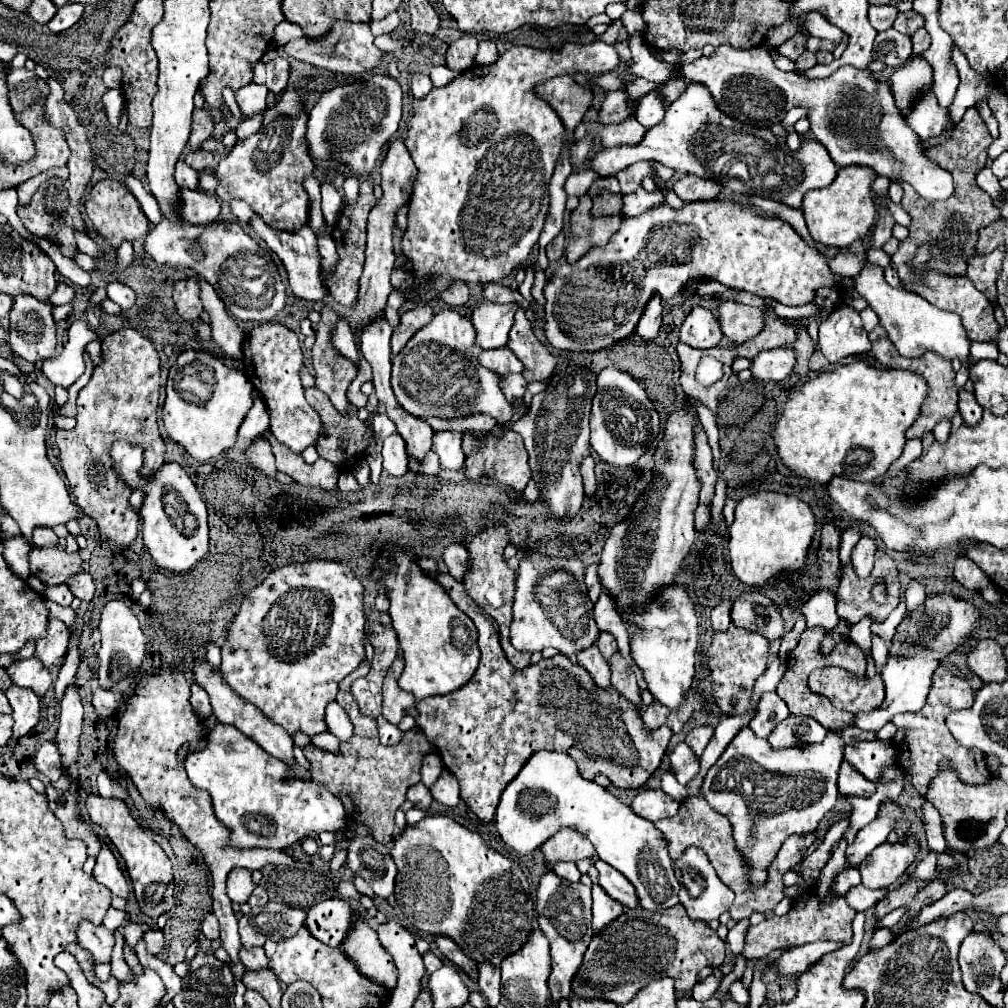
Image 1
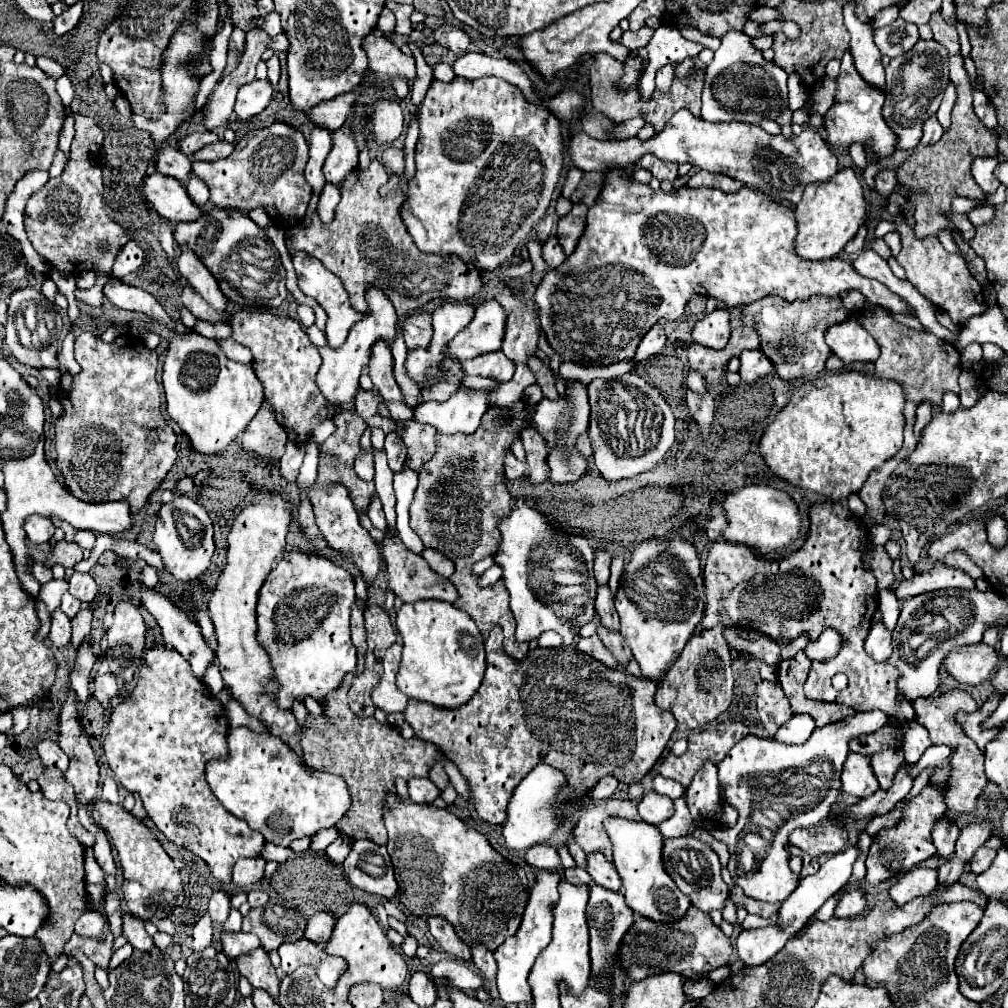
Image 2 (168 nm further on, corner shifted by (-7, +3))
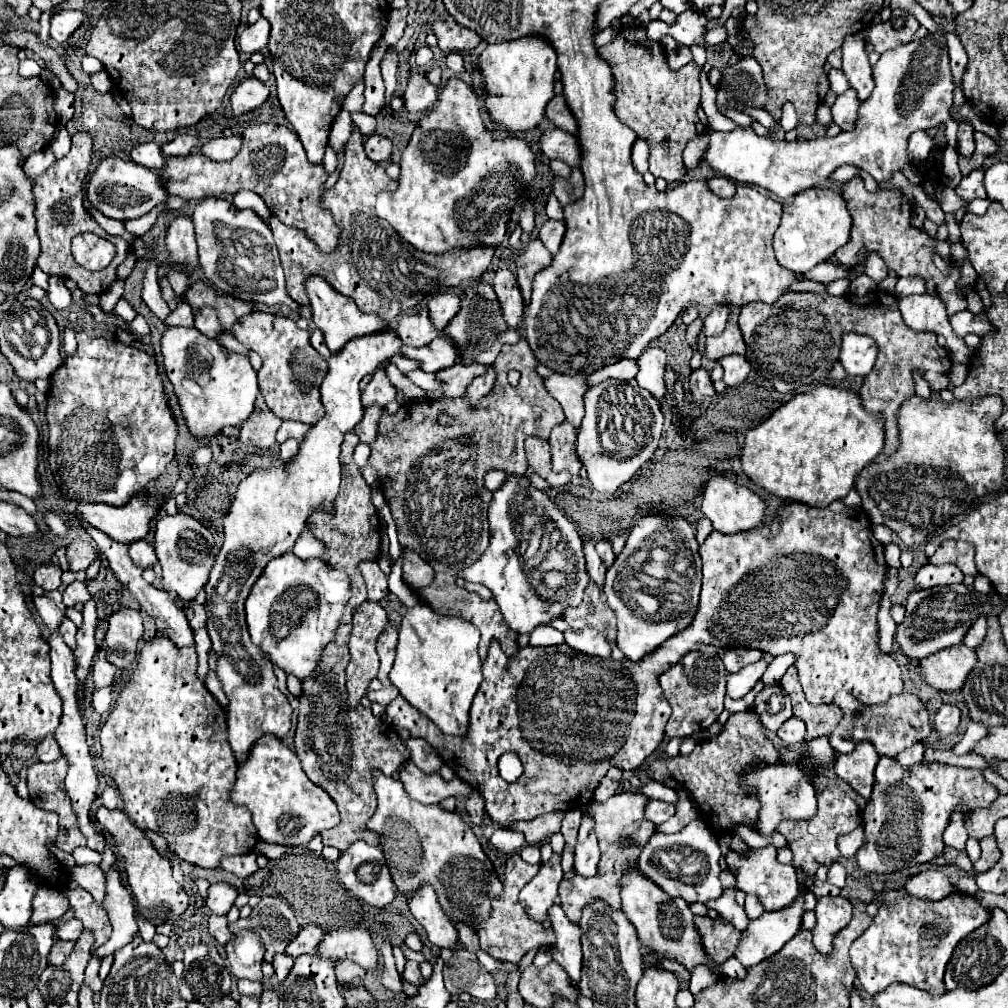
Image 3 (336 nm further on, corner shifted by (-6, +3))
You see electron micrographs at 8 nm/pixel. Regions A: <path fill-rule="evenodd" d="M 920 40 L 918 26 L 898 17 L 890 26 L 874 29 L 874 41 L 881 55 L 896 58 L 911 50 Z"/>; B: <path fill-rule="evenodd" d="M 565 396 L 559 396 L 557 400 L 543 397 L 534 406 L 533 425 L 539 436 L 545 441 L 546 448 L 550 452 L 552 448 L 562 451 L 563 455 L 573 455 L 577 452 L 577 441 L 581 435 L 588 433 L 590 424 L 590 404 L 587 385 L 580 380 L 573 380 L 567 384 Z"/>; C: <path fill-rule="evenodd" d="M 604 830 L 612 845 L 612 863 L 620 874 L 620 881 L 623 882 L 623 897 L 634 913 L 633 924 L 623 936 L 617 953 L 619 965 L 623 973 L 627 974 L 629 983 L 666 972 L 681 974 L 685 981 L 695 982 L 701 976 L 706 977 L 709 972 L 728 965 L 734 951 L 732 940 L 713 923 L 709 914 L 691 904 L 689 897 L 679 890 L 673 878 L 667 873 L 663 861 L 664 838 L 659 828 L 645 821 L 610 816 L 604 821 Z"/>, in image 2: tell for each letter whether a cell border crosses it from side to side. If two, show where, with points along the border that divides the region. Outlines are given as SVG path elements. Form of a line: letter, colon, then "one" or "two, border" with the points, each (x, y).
A: one
B: one
C: two, border (691, 904), (680, 917), (672, 921), (651, 920), (640, 913), (634, 913)

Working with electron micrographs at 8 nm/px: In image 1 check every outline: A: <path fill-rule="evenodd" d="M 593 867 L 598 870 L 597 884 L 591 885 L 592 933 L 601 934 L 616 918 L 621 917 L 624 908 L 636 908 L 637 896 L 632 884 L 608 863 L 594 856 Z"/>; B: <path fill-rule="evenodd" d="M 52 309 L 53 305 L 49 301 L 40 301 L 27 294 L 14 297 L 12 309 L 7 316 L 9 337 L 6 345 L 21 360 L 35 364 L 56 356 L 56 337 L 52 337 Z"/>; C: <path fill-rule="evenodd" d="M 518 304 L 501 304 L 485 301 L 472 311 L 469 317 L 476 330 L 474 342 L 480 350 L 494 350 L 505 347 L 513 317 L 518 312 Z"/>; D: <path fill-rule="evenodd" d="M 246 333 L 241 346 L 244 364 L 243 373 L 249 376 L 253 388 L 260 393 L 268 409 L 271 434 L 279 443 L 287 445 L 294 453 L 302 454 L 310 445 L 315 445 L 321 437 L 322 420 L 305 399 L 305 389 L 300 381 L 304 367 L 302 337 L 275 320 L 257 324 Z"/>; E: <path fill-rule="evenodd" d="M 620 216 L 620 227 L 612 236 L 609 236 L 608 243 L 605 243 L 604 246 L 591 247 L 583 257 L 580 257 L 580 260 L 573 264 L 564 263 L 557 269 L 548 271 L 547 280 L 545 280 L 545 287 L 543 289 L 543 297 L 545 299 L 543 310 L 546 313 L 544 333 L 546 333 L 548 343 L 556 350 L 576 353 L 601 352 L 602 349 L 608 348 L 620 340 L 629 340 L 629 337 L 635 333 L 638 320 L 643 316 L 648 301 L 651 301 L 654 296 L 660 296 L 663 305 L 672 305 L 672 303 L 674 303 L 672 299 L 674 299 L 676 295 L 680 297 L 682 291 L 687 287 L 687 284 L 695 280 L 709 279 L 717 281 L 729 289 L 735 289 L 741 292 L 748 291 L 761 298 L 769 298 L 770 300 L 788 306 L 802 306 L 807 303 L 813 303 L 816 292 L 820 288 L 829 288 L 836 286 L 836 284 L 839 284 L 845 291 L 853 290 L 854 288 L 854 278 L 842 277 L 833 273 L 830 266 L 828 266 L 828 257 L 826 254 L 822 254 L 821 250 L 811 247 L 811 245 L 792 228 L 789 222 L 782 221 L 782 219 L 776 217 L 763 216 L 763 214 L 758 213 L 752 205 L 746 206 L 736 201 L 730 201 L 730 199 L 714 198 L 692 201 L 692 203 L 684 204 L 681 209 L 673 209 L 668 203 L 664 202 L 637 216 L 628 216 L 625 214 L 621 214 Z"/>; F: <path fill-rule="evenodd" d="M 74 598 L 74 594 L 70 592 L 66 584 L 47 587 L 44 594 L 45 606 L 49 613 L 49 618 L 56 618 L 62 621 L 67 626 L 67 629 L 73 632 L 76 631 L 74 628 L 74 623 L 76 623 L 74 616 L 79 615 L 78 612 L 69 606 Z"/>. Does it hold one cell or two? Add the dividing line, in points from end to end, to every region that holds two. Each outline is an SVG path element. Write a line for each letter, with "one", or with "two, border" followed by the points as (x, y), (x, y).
A: two, border (597, 883), (609, 896), (617, 900), (624, 907)
B: one
C: one
D: one
E: one
F: two, border (44, 597), (50, 598), (61, 606), (68, 606)

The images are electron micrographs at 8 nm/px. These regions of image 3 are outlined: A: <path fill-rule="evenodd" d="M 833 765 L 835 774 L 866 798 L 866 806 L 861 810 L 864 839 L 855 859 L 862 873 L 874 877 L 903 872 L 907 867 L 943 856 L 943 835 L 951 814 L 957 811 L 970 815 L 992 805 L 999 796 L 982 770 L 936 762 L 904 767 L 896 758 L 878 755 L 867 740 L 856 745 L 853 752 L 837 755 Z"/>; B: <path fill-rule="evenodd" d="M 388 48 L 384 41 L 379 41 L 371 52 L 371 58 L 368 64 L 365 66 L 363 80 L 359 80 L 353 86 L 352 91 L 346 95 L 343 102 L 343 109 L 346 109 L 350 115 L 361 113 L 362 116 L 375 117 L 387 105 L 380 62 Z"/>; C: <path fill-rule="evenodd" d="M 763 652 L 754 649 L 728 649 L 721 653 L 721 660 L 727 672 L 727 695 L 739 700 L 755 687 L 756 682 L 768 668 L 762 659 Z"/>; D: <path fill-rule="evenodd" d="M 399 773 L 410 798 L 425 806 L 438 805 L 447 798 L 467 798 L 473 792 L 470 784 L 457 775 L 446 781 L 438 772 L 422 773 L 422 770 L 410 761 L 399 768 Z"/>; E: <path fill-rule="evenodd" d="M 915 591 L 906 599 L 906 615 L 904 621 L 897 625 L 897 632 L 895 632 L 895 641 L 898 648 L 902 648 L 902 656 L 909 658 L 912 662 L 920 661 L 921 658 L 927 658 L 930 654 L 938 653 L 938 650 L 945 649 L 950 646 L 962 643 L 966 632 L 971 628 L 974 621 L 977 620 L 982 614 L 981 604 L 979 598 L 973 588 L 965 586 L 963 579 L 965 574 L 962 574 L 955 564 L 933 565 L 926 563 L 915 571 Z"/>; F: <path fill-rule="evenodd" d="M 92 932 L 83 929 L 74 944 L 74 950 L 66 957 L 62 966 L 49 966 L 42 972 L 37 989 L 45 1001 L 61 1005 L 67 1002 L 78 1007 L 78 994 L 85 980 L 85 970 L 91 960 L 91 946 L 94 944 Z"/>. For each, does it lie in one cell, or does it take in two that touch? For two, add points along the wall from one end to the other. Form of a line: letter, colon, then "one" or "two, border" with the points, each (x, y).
A: two, border (881, 756), (874, 768), (873, 784), (867, 799)
B: two, border (363, 80), (362, 96), (361, 112)
C: two, border (761, 659), (750, 662), (734, 673), (727, 674)
D: one
E: two, border (961, 583), (938, 585), (916, 588)
F: one

